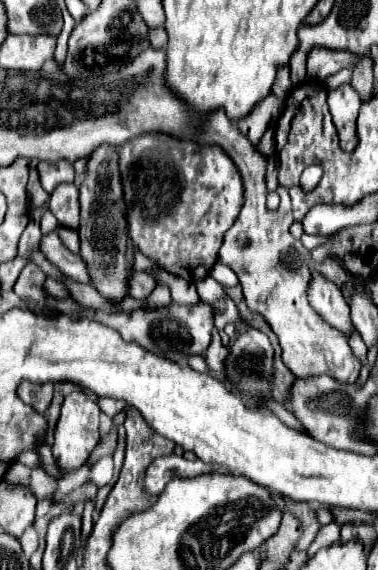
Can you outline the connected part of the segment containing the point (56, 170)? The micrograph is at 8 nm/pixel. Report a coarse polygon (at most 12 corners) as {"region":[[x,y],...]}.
{"region":[[70,162],[38,168],[40,184],[48,194],[62,182],[74,182]]}

